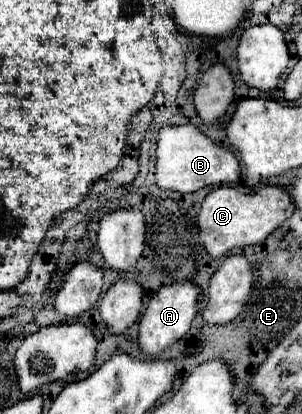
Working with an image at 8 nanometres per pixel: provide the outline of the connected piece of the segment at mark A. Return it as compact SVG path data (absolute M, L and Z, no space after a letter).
M194 282L168 284L164 288L158 288L152 294L150 304L140 320L140 348L144 350L144 354L156 358L156 356L160 356L160 352L164 348L172 346L182 336L186 336L186 332L190 330L190 324L198 312L198 294L200 294L200 288Z

